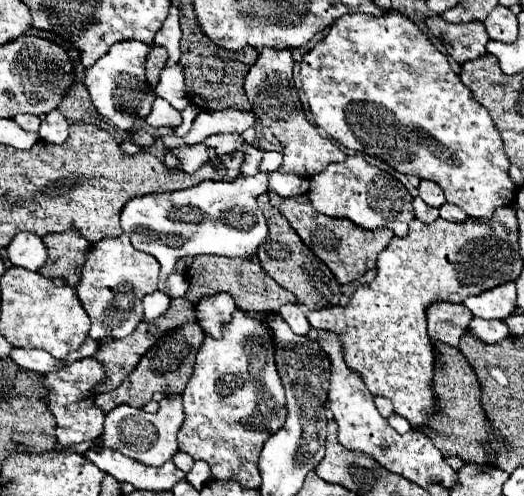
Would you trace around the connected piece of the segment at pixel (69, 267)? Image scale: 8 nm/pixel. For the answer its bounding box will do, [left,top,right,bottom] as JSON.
[39,229,89,287]

